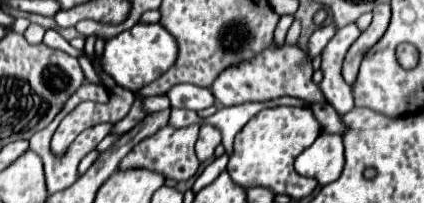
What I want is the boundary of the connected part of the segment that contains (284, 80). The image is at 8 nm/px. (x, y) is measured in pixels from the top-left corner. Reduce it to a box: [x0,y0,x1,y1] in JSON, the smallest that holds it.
[211,45,323,107]

